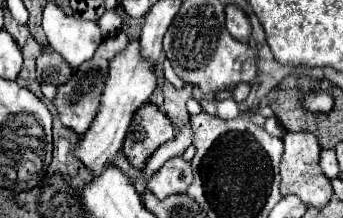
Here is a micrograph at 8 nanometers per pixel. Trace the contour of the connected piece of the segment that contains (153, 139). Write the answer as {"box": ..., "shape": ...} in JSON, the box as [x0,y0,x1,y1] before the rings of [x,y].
{"box":[124,102,174,170],"shape":[[[146,102],[140,106],[132,118],[132,126],[128,128],[126,140],[124,140],[124,156],[130,160],[130,164],[138,170],[142,170],[148,162],[148,158],[166,142],[174,138],[174,128],[168,120],[168,116],[156,108],[154,104]]]}

